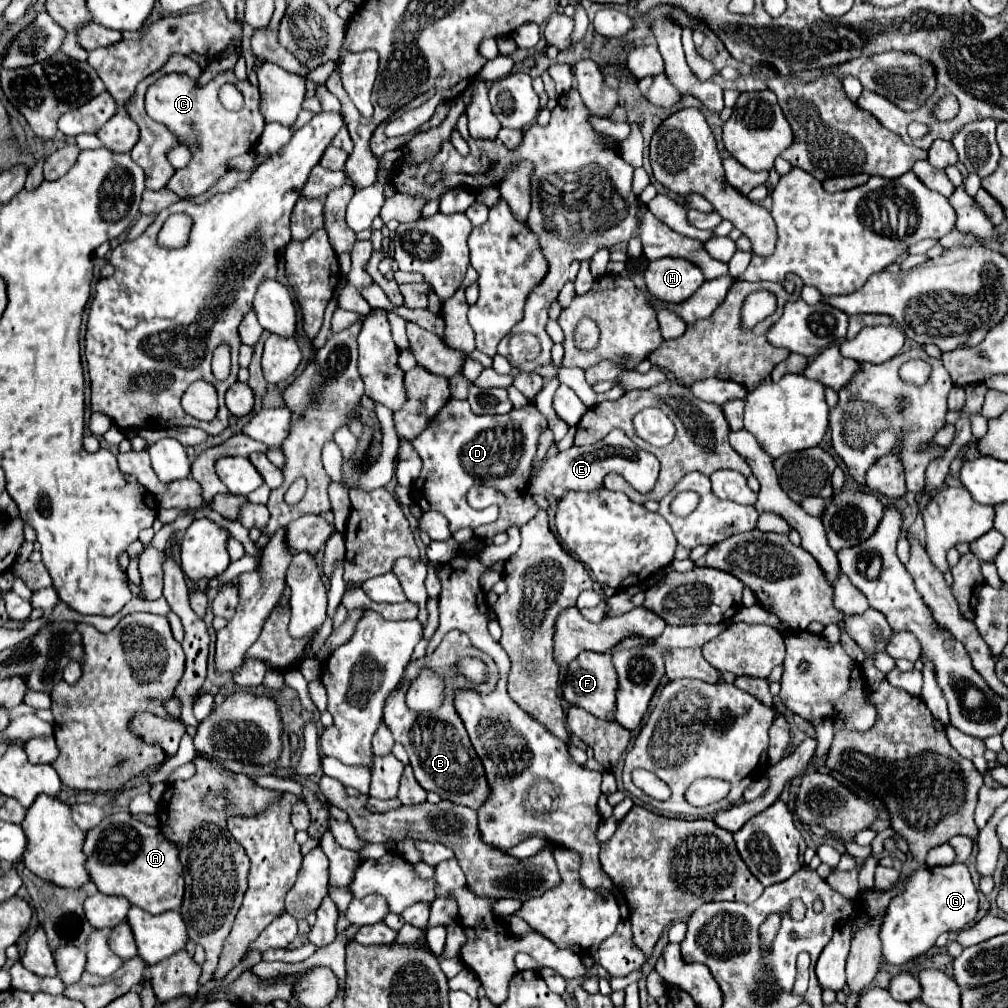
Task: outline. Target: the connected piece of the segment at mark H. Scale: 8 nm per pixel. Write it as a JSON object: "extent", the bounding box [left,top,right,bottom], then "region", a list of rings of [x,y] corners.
{"extent":[645,258,705,302],"region":[[[659,258],[645,272],[647,288],[661,300],[683,302],[705,282],[703,272],[685,258]]]}

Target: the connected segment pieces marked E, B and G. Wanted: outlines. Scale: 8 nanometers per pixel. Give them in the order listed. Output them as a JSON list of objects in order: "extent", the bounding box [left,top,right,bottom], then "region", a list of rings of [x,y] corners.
[{"extent":[527,430,659,500],"region":[[[611,430],[611,434],[607,434],[607,438],[595,442],[595,444],[587,444],[587,446],[573,446],[565,452],[559,452],[551,458],[545,458],[539,464],[539,470],[531,470],[531,478],[527,484],[527,490],[531,494],[539,494],[543,498],[555,498],[561,500],[569,490],[597,490],[603,486],[603,478],[609,472],[617,472],[621,474],[637,492],[647,494],[653,490],[657,478],[659,478],[659,460],[645,452],[643,448],[635,446],[635,442],[631,438],[627,438],[623,434],[623,430]]]},{"extent":[383,660,489,810],"region":[[[421,660],[409,662],[409,666],[405,668],[403,682],[399,682],[399,686],[387,698],[383,720],[391,730],[395,742],[403,744],[403,748],[407,750],[415,778],[425,790],[433,790],[443,800],[451,800],[455,804],[463,804],[477,810],[487,800],[489,788],[485,782],[481,760],[477,758],[469,742],[465,726],[461,726],[461,718],[455,710],[453,700],[447,698],[447,702],[443,702],[443,706],[433,714],[415,714],[405,706],[405,692],[415,676],[415,670],[419,668],[421,668]]]},{"extent":[879,862,977,964],"region":[[[955,862],[949,866],[919,868],[907,874],[903,892],[891,900],[881,924],[879,938],[883,944],[883,958],[889,964],[903,964],[927,952],[939,934],[959,932],[973,922],[977,914],[977,900],[977,890],[965,864]]]}]

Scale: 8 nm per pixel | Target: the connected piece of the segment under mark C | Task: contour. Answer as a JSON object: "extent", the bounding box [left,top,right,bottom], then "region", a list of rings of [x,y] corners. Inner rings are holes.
{"extent":[145,70,265,198],"region":[[[233,70],[217,74],[211,82],[203,86],[199,84],[197,78],[187,78],[187,74],[179,74],[179,78],[169,78],[169,74],[165,74],[157,82],[153,82],[147,90],[145,96],[147,114],[153,120],[165,124],[179,138],[179,142],[191,150],[191,162],[185,168],[175,170],[171,182],[167,182],[165,186],[167,190],[179,194],[181,198],[203,196],[207,190],[211,190],[229,172],[229,160],[251,152],[263,132],[265,122],[259,112],[257,86],[253,86],[249,80],[241,80],[245,106],[241,112],[229,112],[217,98],[217,92],[225,82],[239,84]]]}

